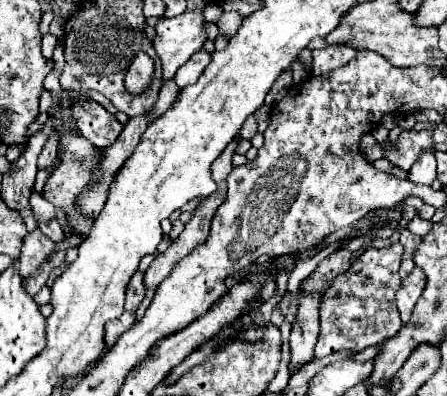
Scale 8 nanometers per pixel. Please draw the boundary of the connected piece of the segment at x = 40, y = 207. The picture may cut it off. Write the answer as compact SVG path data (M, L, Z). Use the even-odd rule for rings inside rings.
M32 191L32 197L30 197L30 205L32 205L36 221L40 221L40 223L44 223L44 219L52 221L56 217L56 209L42 195L38 195L34 191Z

